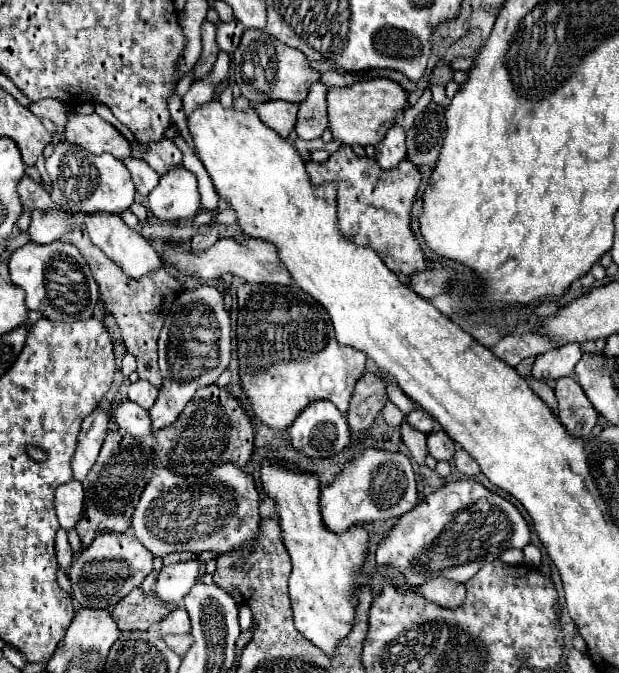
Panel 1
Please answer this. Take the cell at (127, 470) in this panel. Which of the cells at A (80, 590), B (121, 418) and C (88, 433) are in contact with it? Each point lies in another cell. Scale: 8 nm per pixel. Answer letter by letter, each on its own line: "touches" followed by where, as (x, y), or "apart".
A: touches (104, 532)
B: touches (128, 434)
C: touches (97, 456)

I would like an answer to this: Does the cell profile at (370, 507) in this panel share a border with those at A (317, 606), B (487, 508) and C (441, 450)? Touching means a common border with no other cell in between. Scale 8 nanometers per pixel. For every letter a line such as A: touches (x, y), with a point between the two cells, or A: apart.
A: touches (323, 521)
B: touches (411, 509)
C: apart

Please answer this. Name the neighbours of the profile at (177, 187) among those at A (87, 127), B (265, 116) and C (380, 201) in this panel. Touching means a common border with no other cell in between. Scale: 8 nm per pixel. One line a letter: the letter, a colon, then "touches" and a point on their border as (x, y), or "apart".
A: apart
B: apart
C: apart

